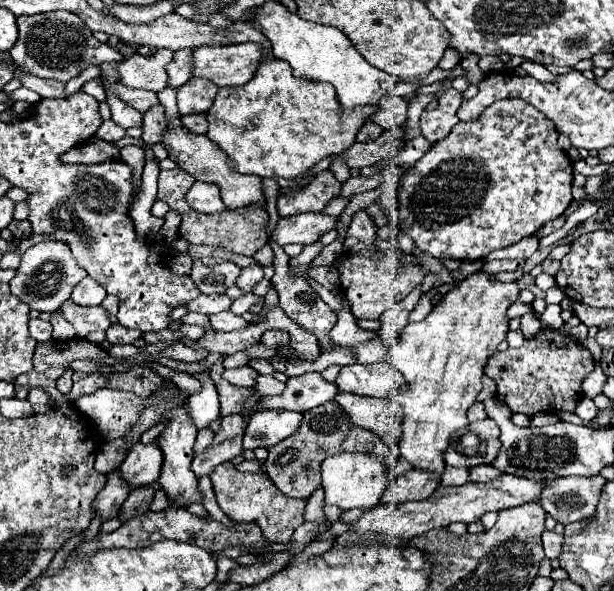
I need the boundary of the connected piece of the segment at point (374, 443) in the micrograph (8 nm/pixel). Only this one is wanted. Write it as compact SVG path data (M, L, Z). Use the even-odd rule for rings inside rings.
M326 402L318 408L306 410L302 414L302 422L292 434L292 438L286 438L284 442L272 446L268 450L268 458L264 462L266 474L276 484L278 490L282 490L290 498L302 498L308 500L318 488L320 488L320 464L324 458L340 452L360 452L360 454L374 454L384 462L386 468L394 468L398 464L398 456L370 430L364 430L360 426L354 426L346 414L336 406L336 402Z

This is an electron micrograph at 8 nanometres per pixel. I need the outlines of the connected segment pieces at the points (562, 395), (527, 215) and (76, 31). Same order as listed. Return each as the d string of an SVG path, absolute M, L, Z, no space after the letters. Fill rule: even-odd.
M538 334L526 340L520 348L496 352L484 374L498 386L498 400L512 412L534 416L538 412L574 412L576 402L582 398L582 380L596 368L592 352L578 342L564 342L562 338L548 338Z
M516 98L514 100L498 100L498 102L494 102L492 106L488 106L484 110L480 120L476 120L476 122L460 122L460 124L456 124L454 130L444 140L436 142L414 164L414 168L402 176L402 182L414 182L414 192L400 198L400 228L402 228L402 232L406 232L422 252L432 254L434 258L452 258L452 260L482 260L492 250L506 248L506 246L516 244L518 240L526 238L526 236L534 234L546 222L562 216L564 210L568 208L568 204L572 202L572 194L570 194L570 188L572 188L570 156L556 146L556 140L558 140L558 132L554 130L554 124L544 114L540 114L534 106L530 106L524 100L516 100Z
M46 12L36 16L20 16L18 30L20 36L14 48L10 50L10 56L20 68L40 78L54 78L60 82L68 82L88 66L114 62L122 58L120 52L116 52L108 44L98 42L88 30L88 26L72 12Z

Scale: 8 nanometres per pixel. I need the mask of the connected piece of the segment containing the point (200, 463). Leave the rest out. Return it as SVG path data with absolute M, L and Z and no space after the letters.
M242 438L224 440L222 444L208 446L202 454L198 454L194 458L194 462L192 462L192 470L194 470L194 474L198 478L200 476L208 476L218 464L222 464L226 460L232 460L238 454L242 454Z

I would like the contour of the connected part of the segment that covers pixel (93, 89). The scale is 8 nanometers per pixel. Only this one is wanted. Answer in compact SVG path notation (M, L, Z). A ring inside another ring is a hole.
M96 78L88 83L86 82L81 90L93 96L99 103L106 101L106 93L100 78L99 80Z

